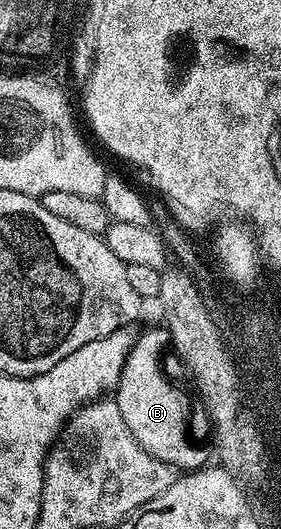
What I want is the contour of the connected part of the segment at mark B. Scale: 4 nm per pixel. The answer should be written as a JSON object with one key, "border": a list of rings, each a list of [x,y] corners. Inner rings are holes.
{"border":[[[165,326],[149,328],[142,336],[140,333],[123,366],[115,399],[123,422],[127,422],[127,430],[131,430],[135,442],[139,442],[147,454],[175,470],[196,470],[210,463],[211,452],[208,447],[200,448],[189,441],[189,400],[184,390],[176,388],[161,369],[161,351],[169,347],[169,331]]]}

